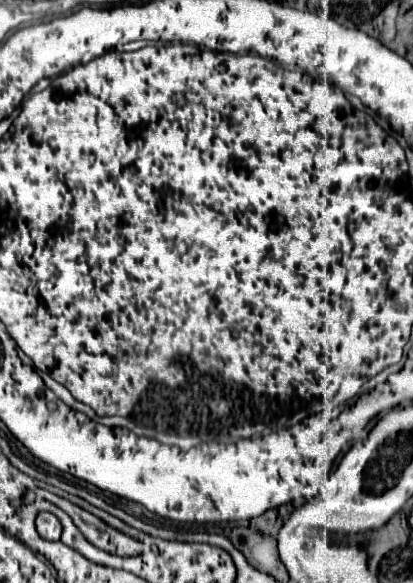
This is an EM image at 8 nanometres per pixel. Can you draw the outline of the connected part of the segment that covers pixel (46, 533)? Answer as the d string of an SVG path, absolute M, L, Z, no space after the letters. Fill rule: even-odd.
M40 512L36 516L36 530L44 540L49 541L59 541L60 534L62 534L62 526L60 526L58 518L50 512Z

